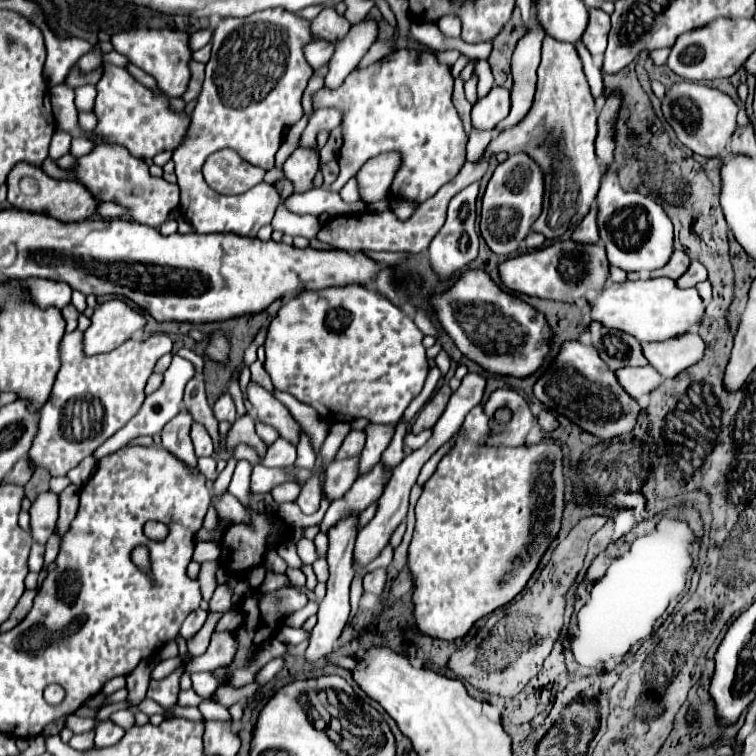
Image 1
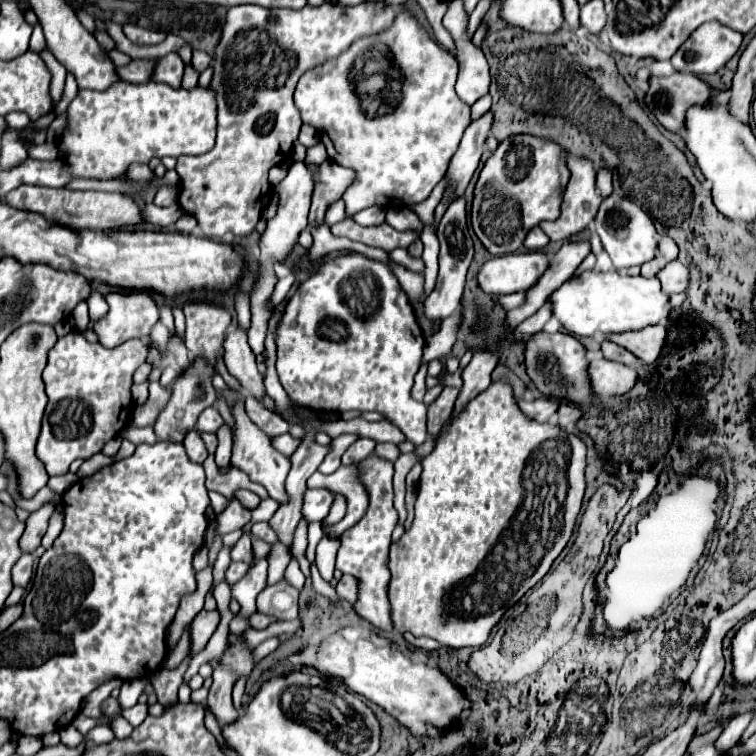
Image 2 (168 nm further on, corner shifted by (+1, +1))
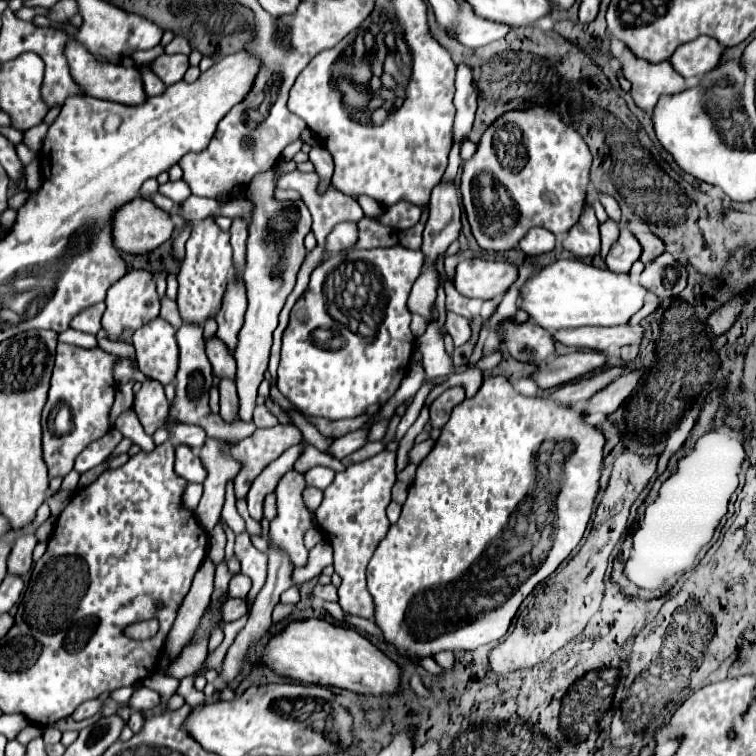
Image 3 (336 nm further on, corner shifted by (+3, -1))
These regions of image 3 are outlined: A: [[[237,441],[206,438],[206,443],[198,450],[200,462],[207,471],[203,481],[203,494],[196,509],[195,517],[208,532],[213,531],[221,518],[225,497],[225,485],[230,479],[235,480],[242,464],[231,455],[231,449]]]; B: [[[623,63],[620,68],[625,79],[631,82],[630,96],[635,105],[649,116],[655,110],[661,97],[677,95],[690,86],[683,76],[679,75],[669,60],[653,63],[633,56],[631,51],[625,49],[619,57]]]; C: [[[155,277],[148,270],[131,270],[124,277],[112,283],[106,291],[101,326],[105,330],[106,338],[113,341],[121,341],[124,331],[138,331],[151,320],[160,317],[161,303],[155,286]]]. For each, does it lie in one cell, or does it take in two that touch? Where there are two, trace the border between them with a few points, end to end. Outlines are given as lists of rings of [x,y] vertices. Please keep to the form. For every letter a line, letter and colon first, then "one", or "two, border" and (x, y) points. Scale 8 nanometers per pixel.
A: one
B: one
C: one

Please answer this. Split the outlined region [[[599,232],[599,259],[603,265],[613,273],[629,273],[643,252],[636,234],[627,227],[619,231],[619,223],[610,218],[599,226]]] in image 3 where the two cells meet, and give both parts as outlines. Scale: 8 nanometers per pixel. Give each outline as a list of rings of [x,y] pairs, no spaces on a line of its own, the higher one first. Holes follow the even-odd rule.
[[[607,218],[602,225],[599,226],[600,232],[600,254],[599,259],[603,261],[607,257],[608,251],[612,247],[619,235],[619,223],[613,219]]]
[[[621,227],[617,240],[612,243],[602,263],[613,273],[629,273],[629,269],[640,259],[642,252],[643,248],[636,234],[627,227]]]

